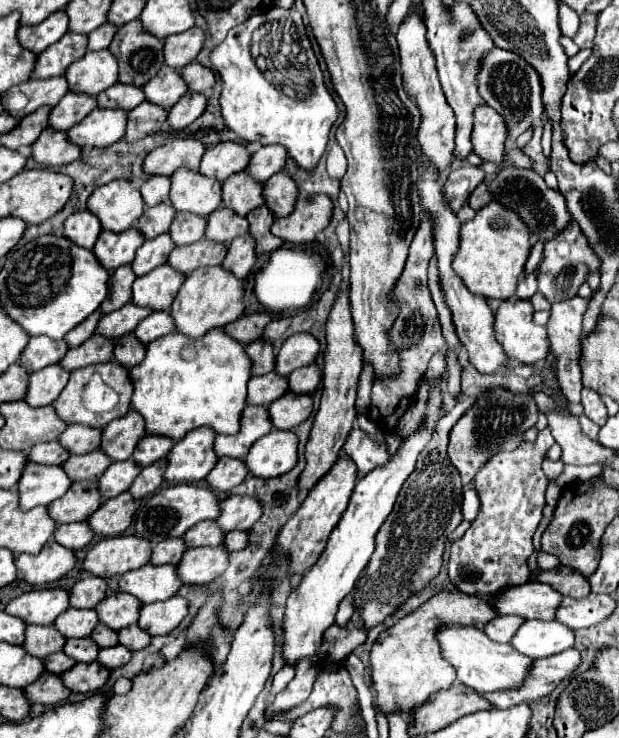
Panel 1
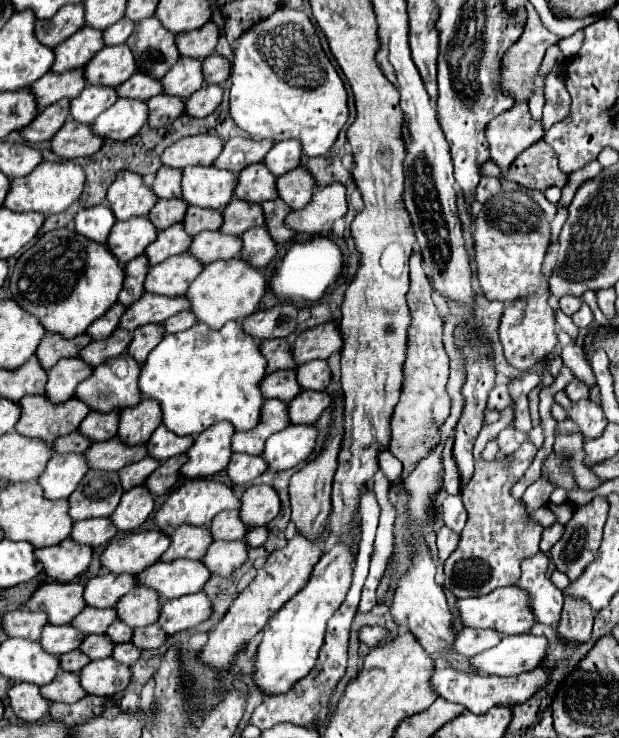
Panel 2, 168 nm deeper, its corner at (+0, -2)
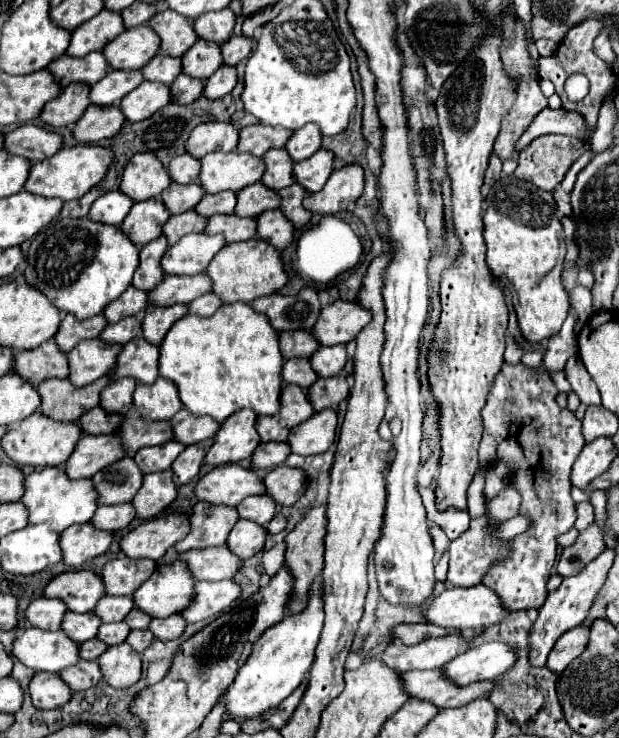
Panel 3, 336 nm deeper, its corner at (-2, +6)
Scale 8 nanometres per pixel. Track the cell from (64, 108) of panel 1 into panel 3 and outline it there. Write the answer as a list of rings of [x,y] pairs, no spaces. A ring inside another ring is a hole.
[[[109,70],[109,74],[91,86],[91,104],[119,104],[133,88],[143,82],[141,70]]]

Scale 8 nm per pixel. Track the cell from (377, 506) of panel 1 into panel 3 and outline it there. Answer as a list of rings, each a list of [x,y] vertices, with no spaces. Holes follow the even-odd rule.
[[[321,578],[315,580],[311,588],[311,600],[301,614],[287,614],[279,624],[271,626],[255,644],[247,662],[239,668],[233,684],[221,694],[221,704],[233,720],[247,720],[265,714],[283,702],[307,676],[313,660],[315,646],[323,628],[323,608],[321,608]]]

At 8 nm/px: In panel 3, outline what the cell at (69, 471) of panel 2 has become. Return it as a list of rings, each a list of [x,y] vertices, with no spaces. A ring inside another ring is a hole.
[[[117,432],[103,436],[83,436],[67,460],[65,472],[69,478],[91,478],[95,472],[121,460],[123,456],[125,450]]]

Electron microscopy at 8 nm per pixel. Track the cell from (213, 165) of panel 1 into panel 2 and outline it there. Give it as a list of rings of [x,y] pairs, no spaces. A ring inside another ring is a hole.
[[[239,136],[231,138],[225,142],[213,166],[239,174],[245,166],[261,162],[271,146],[273,146],[273,140],[251,140],[251,138],[239,138]]]

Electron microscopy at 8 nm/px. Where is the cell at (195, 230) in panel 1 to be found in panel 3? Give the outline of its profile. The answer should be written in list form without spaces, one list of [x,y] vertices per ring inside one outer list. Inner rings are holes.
[[[219,192],[219,194],[205,194],[205,198],[195,206],[195,210],[209,218],[213,214],[231,214],[237,204],[235,192]]]

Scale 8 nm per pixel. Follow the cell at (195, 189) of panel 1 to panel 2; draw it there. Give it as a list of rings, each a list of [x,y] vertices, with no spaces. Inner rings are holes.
[[[187,166],[183,170],[183,200],[189,206],[221,210],[229,204],[237,174],[215,166]]]

